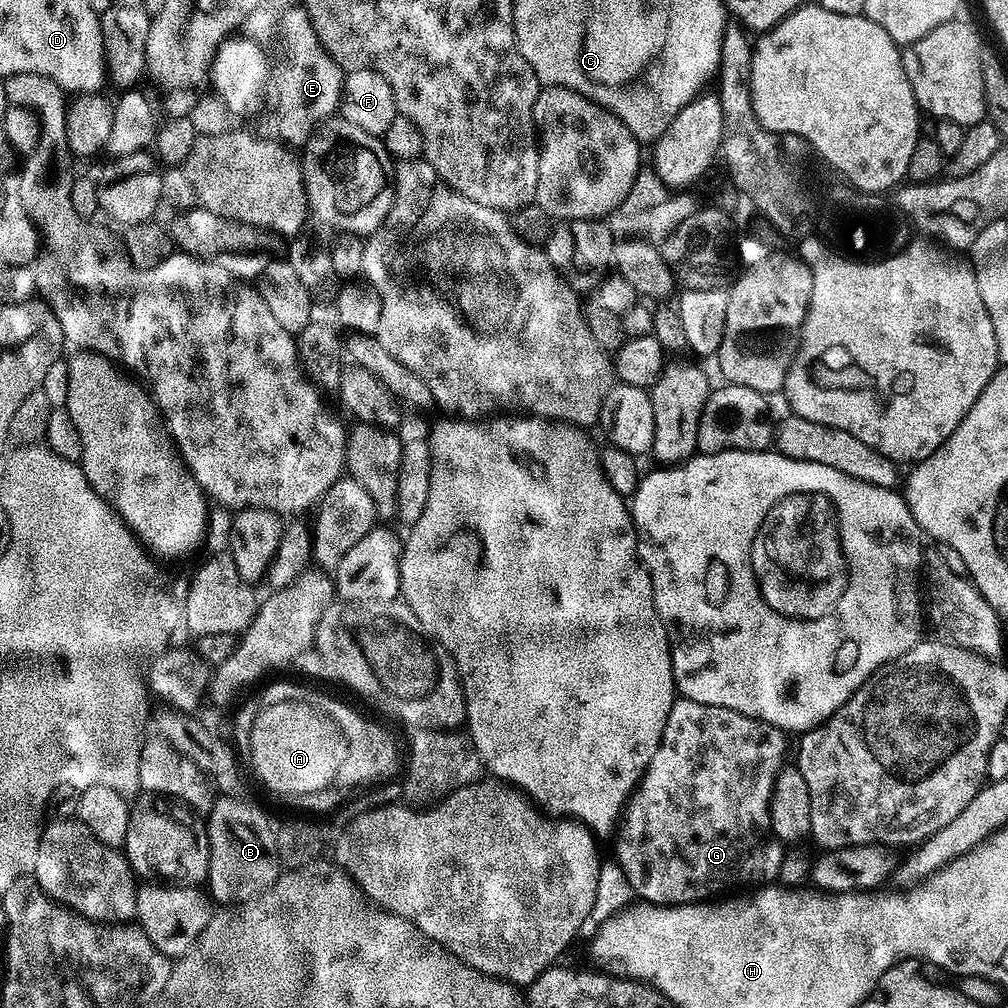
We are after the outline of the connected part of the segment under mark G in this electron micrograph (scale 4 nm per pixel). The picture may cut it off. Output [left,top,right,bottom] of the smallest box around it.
[614,698,790,906]

